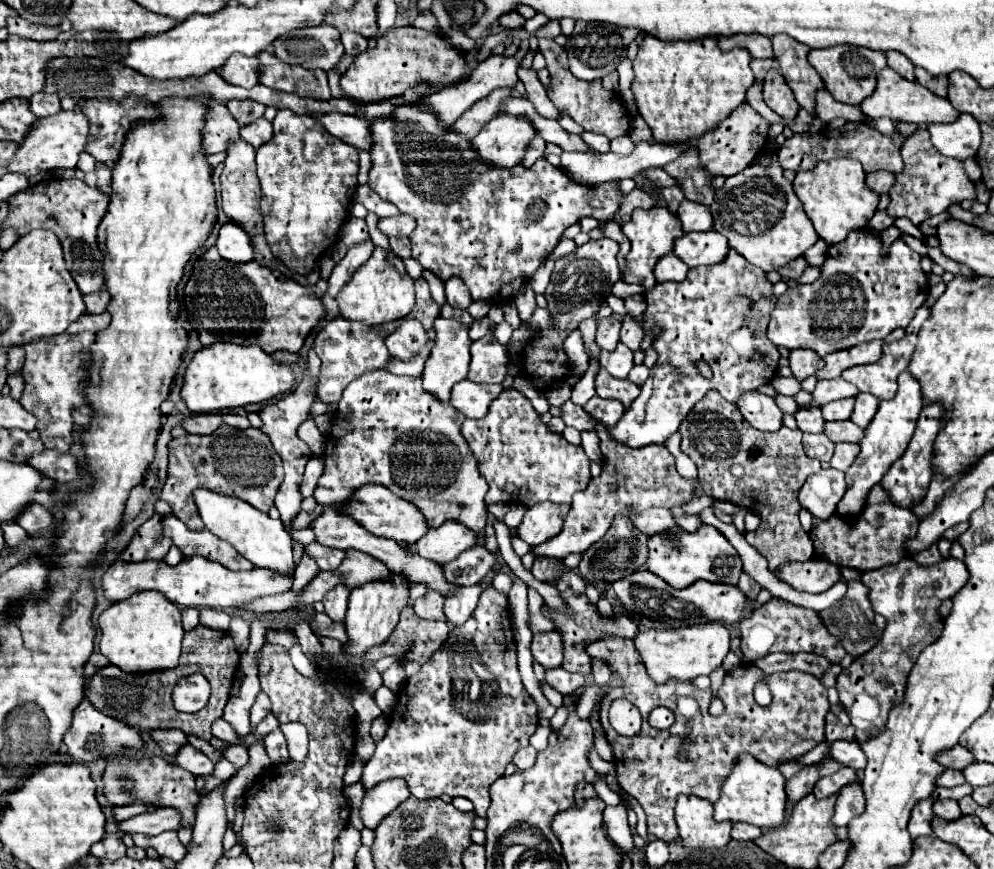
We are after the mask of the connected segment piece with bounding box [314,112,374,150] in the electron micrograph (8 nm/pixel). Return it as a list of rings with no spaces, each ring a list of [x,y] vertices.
[[[338,112],[314,116],[314,118],[320,120],[332,136],[344,140],[346,144],[352,144],[358,150],[370,150],[374,144],[372,130],[370,130],[370,124],[366,120],[360,120],[356,116],[344,116]]]

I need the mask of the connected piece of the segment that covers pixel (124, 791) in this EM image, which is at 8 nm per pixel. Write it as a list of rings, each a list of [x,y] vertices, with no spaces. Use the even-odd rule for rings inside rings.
[[[110,758],[106,762],[102,780],[102,794],[110,806],[130,806],[134,802],[142,802],[152,808],[176,808],[182,816],[182,828],[192,828],[196,820],[196,804],[200,804],[200,794],[196,792],[196,776],[162,758]]]

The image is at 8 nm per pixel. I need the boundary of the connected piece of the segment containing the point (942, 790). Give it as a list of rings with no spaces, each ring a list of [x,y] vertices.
[[[964,783],[963,785],[956,786],[954,788],[946,788],[946,787],[937,787],[934,791],[934,797],[939,800],[943,799],[955,799],[959,800],[964,796],[972,794],[973,787]]]

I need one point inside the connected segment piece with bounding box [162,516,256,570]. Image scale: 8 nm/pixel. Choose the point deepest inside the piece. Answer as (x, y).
(204, 543)

